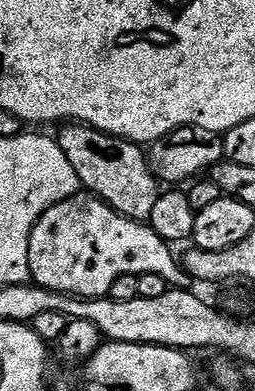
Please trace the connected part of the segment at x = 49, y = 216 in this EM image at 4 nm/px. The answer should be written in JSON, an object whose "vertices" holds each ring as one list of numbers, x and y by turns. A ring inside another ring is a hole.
{"vertices":[[78,192,72,198,63,200,59,204,55,204,55,208,51,208,46,212,35,224,35,228,29,237,29,273,32,281,36,285,41,286,44,290,54,290,56,294,71,294,75,298,103,298,108,295,112,285,115,284,120,277,133,276,138,274,150,274,151,276,163,276,163,280,174,290,188,290,191,286,191,279,185,273,182,263,173,259,170,243,165,242,157,235,149,225,143,222,136,222,130,218,124,218,117,210,112,210,106,202,99,198,93,197,88,192]]}

